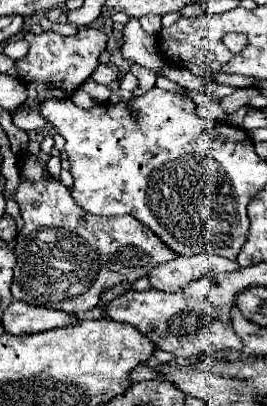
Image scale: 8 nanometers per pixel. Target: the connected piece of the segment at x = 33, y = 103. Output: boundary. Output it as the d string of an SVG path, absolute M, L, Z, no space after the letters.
M82 26L74 36L60 36L52 30L42 32L40 36L28 32L24 40L30 44L28 54L16 62L18 78L26 84L28 100L24 102L30 108L38 108L40 102L48 98L68 98L92 72L98 68L98 58L106 50L108 36L102 30Z

